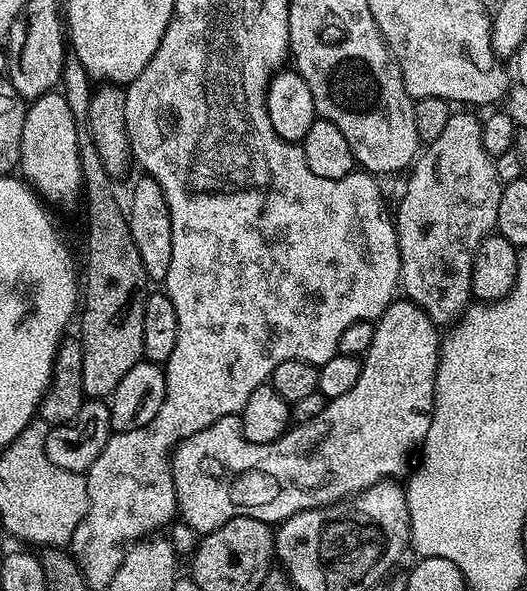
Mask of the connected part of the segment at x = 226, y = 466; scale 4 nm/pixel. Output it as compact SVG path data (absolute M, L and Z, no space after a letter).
M407 298L393 300L375 325L374 342L362 357L358 382L346 394L327 401L318 418L289 427L274 442L259 444L246 439L239 415L223 416L177 446L172 454L172 473L182 520L184 516L185 522L199 534L218 530L218 526L236 516L258 518L263 524L276 526L302 510L339 504L384 480L395 481L400 478L396 476L409 475L408 455L423 445L426 430L430 430L442 336L436 333L438 325Z

